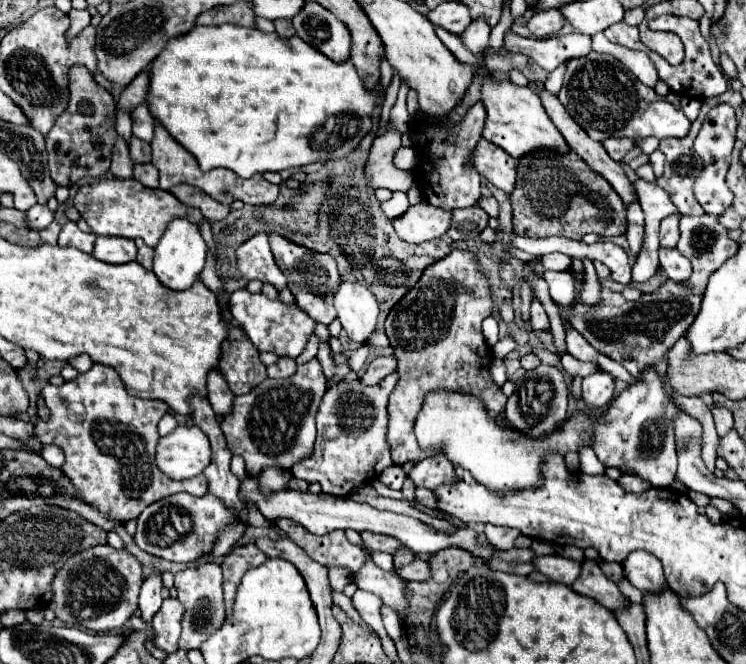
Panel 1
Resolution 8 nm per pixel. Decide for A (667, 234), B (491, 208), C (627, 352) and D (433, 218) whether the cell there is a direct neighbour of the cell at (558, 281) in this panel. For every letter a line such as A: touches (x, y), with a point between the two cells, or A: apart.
A: apart
B: apart
C: touches (573, 288)
D: apart

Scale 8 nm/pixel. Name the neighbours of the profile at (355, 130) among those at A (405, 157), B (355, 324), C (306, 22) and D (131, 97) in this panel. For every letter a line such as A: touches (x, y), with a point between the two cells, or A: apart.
A: apart
B: apart
C: touches (319, 51)
D: touches (148, 86)

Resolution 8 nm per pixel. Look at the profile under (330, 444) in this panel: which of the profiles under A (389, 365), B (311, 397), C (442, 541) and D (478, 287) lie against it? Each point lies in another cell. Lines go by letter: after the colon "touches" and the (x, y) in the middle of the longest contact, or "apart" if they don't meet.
A: touches (377, 383)
B: touches (316, 430)
C: touches (334, 495)
D: touches (388, 418)

